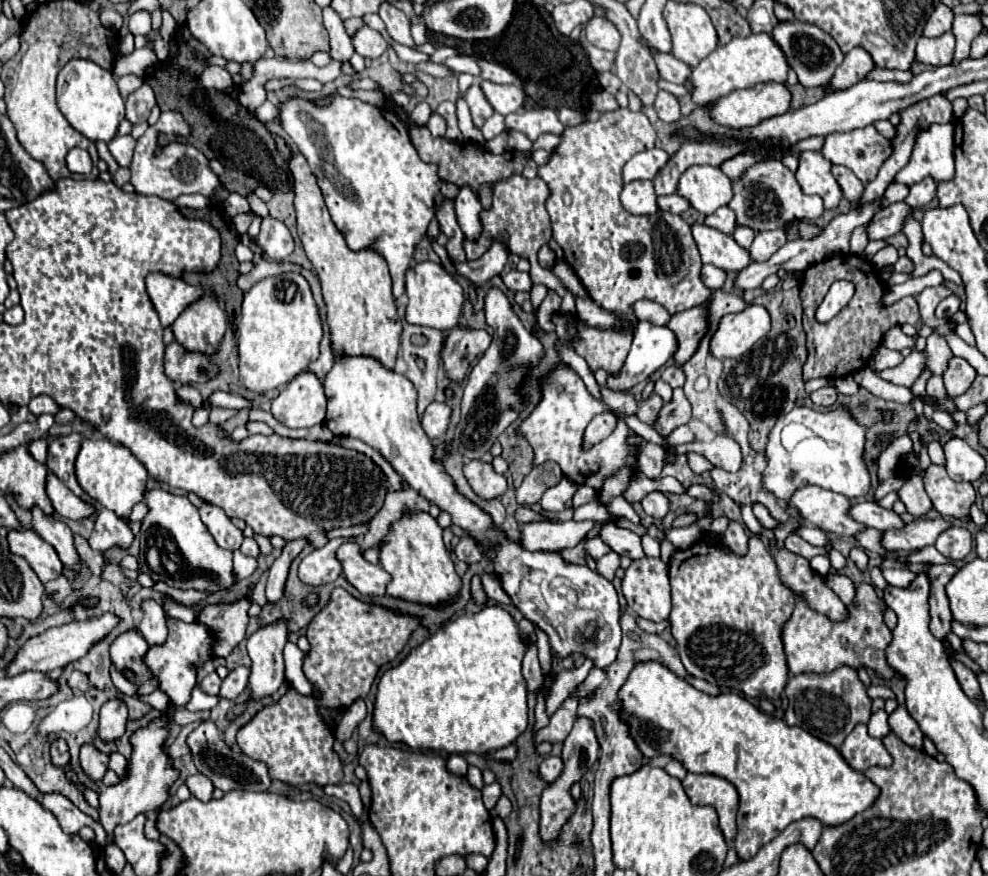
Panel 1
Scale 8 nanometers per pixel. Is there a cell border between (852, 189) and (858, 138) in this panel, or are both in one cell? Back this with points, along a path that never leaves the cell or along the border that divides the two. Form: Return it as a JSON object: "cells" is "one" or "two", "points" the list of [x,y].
{"cells":"two","points":[[832,164],[847,167],[847,169],[853,171],[853,173],[855,173],[855,175],[857,175],[857,177],[859,177],[859,179],[864,184]]}

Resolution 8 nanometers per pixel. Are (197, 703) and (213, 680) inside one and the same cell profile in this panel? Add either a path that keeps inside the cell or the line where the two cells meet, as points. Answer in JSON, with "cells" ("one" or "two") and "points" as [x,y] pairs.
{"cells":"two","points":[[199,687],[207,695],[219,696]]}

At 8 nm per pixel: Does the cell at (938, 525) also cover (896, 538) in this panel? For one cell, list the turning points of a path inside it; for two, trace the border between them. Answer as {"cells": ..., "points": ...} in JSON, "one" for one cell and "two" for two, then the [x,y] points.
{"cells":"one","points":[[917,531]]}

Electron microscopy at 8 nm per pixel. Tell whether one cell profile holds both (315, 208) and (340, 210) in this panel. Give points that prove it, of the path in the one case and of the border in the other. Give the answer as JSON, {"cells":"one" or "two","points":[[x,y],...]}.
{"cells":"two","points":[[311,169],[313,175],[317,178],[317,183],[321,188],[333,223],[343,233],[344,240],[347,240],[348,248],[351,249]]}

